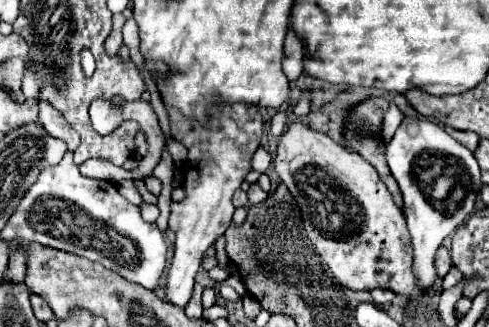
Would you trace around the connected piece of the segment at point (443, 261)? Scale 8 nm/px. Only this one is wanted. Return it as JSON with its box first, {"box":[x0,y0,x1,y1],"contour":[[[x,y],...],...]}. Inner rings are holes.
{"box":[437,245,451,277],"contour":[[[441,245],[441,249],[437,251],[437,273],[439,277],[445,277],[445,273],[451,269],[451,257],[449,251]]]}

